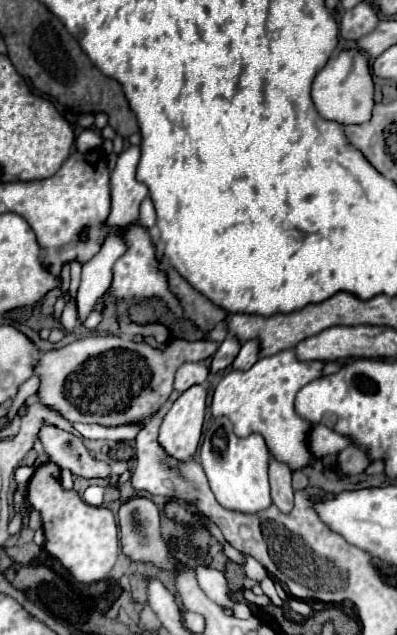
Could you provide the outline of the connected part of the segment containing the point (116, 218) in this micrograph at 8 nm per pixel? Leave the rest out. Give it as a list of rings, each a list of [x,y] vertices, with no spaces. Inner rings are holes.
[[[139,147],[125,149],[115,169],[111,171],[111,213],[105,221],[107,227],[119,227],[127,231],[139,221],[139,203],[147,195],[147,187],[135,179],[135,169],[139,163]]]

